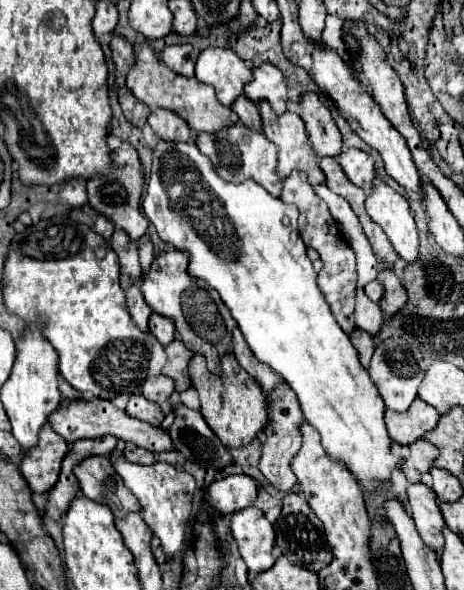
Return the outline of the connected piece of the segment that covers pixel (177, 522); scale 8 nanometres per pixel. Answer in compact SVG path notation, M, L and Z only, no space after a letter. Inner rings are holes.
M112 451L110 461L118 475L124 479L126 487L136 495L142 505L142 519L150 525L152 533L162 541L162 549L168 559L180 555L184 531L188 525L188 517L192 511L192 495L196 489L196 481L190 473L172 467L170 463L154 463L154 465L140 465L132 463L124 457L122 451Z

